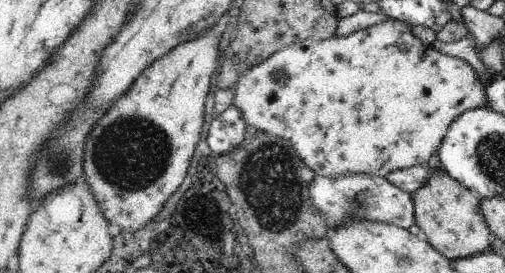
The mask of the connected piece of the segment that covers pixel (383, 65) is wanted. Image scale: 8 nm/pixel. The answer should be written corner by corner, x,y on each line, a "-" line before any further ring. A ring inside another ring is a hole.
388,21
367,29
360,29
346,37
332,37
326,40
315,41
313,38
295,42
286,48
279,49
264,62
252,66
235,85
236,97
233,105
241,110
247,126
254,127
264,134
288,141
302,162
316,175
338,178
346,174
369,174
374,176
389,176
391,172
411,166
426,165
432,155
437,155
442,141
449,132
450,125
464,113
477,108
484,108
489,101
486,97
484,84
478,81
472,67
462,59
444,55
434,47
424,47
416,41
408,47
408,27
399,21

